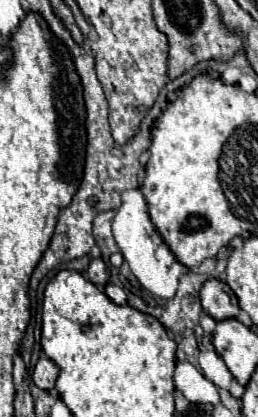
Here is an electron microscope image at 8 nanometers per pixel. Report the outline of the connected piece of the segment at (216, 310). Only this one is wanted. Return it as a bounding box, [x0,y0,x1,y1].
[201,278,239,320]

